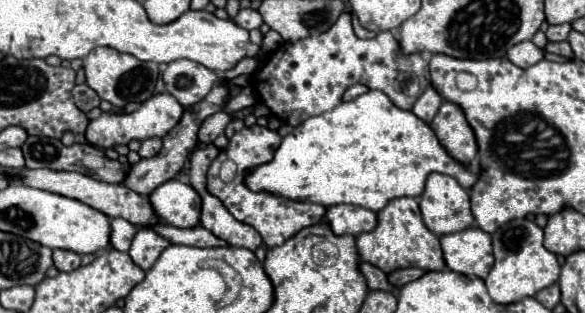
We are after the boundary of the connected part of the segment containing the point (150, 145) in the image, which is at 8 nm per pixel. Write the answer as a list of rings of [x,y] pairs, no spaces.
[[[151,137],[151,139],[141,141],[139,155],[141,155],[141,157],[153,157],[153,155],[159,153],[159,149],[161,149],[161,139],[159,139],[159,137]]]

